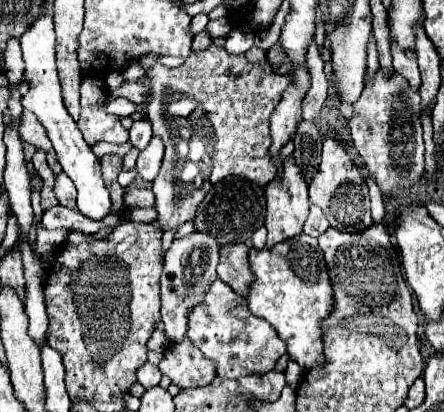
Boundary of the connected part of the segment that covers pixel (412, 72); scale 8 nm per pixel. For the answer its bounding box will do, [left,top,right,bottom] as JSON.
[390,37,421,90]

